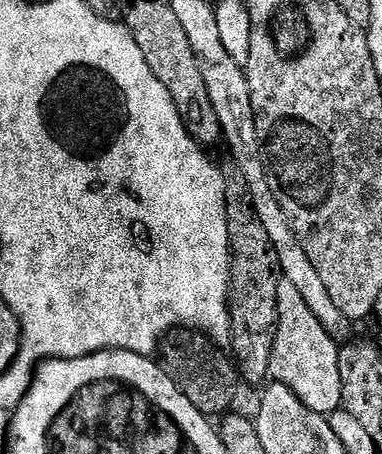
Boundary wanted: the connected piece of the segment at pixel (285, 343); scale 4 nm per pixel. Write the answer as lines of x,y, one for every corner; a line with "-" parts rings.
285,279
278,282
278,326
276,343
272,347
270,377
275,382
300,399
304,407
312,411
329,415
342,408
342,384
340,383
340,359
338,358
339,342
324,331
324,323
316,319
312,307
304,303
300,291

